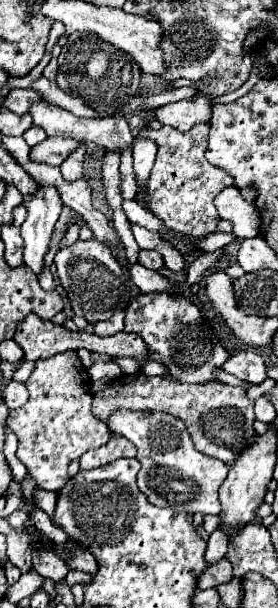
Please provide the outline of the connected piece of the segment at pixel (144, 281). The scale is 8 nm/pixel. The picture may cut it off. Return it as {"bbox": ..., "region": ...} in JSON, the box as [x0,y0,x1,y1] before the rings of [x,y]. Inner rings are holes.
{"bbox":[129,264,175,292],"region":[[[141,264],[129,266],[129,274],[131,274],[131,282],[141,292],[173,292],[173,288],[175,288],[175,284],[169,282],[167,278],[163,278],[159,272],[147,270]]]}

